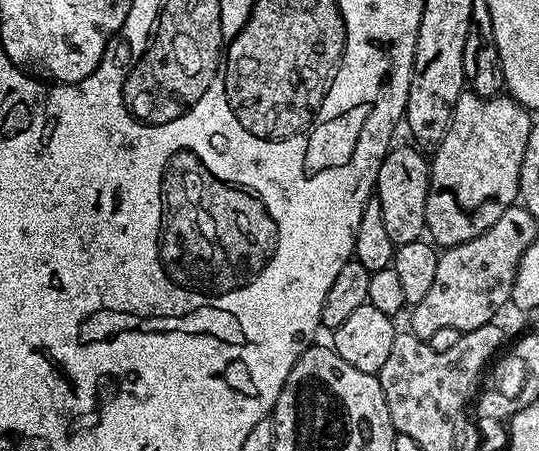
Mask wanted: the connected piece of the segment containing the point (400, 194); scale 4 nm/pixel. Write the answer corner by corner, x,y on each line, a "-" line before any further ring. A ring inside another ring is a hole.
393,147
385,156
378,170
374,195
382,206
382,223
386,226
386,235
392,245
405,244
421,239
426,229
426,198
428,197
428,173
430,160
421,149

